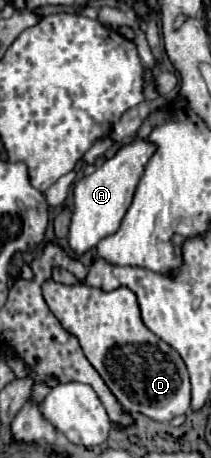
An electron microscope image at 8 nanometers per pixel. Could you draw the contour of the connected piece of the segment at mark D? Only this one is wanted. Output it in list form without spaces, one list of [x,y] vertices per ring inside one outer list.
[[[47,280],[43,298],[61,326],[79,340],[87,360],[127,412],[141,412],[153,420],[169,422],[189,410],[191,384],[187,368],[179,352],[143,324],[137,296],[129,288],[119,286],[105,292],[87,284],[67,286]]]

